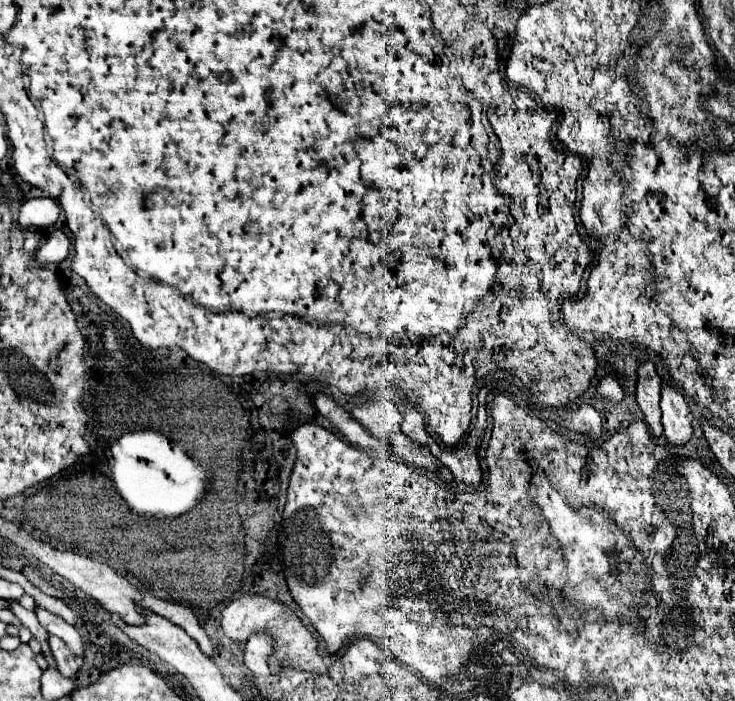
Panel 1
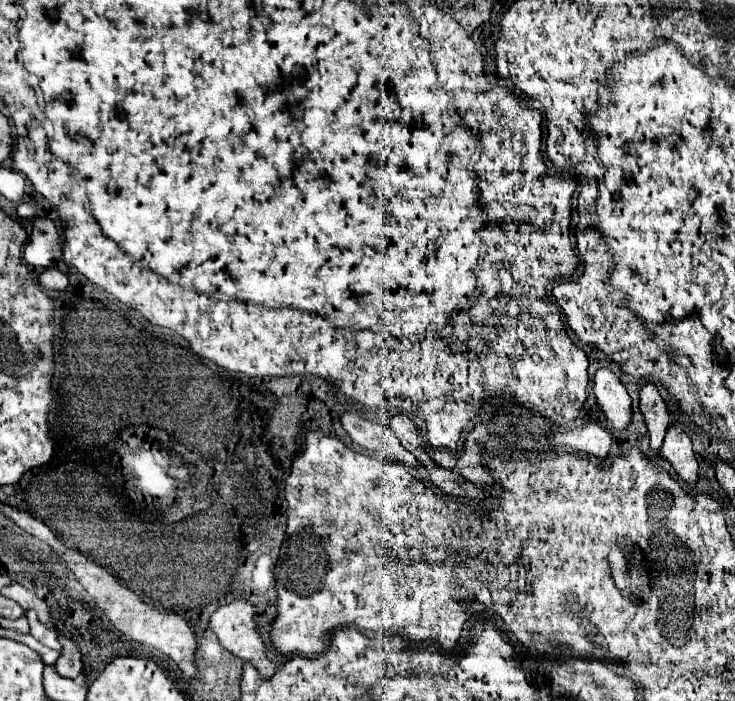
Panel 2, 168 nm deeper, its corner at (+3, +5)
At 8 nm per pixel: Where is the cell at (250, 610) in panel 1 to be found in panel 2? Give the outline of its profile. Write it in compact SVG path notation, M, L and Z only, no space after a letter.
M232 601L224 607L220 607L218 611L212 613L210 617L210 627L212 631L218 635L222 647L226 647L228 651L232 651L236 657L244 659L244 661L250 661L264 679L272 677L278 669L278 663L274 663L268 655L268 649L266 649L266 643L262 641L260 637L260 629L258 629L258 623L256 623L256 607L250 603L250 601Z

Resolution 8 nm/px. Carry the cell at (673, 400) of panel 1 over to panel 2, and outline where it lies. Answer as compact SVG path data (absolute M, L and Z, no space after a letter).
M678 425L668 427L664 445L660 449L660 455L670 461L670 465L676 469L676 473L684 481L696 483L696 479L698 479L698 463L694 459L692 441L686 435L686 431L682 431Z

